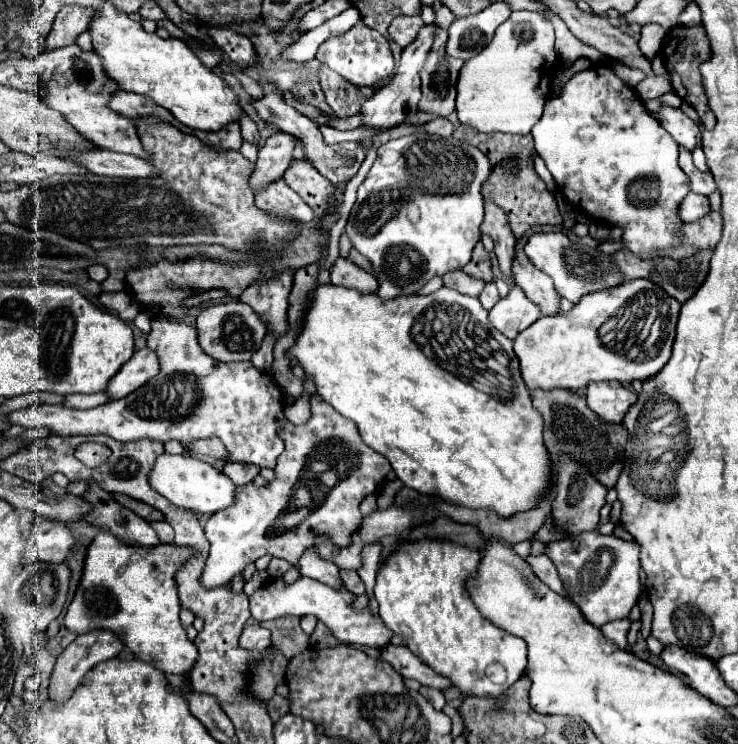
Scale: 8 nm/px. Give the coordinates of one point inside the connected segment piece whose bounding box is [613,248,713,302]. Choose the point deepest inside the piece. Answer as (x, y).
(681, 280)

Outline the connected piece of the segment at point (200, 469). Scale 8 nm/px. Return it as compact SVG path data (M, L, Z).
M161 454L149 472L149 484L155 492L165 496L175 506L193 512L205 512L205 514L207 512L213 514L227 508L235 498L235 484L223 472L189 454L181 454L181 456Z

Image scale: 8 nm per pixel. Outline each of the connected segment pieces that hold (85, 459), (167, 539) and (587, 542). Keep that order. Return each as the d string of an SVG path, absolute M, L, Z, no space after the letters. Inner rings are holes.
M85 442L79 444L75 450L75 456L85 464L85 466L101 466L109 458L109 448L97 442Z
M153 522L151 526L153 526L153 530L157 532L157 536L159 536L159 540L163 544L171 544L173 542L173 528L171 528L169 522Z
M599 530L581 532L579 536L551 542L545 554L555 564L567 596L579 606L583 618L593 626L603 626L611 620L627 618L641 594L639 582L639 544L625 542L615 536L603 536Z

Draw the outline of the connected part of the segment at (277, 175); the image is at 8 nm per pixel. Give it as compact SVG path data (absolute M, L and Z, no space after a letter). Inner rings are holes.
M277 132L277 134L269 136L269 140L265 142L263 148L259 148L259 158L257 158L255 170L249 180L249 186L255 192L265 188L265 184L271 184L271 182L283 178L285 170L289 168L289 164L293 160L291 154L293 154L295 142L297 142L295 136Z

